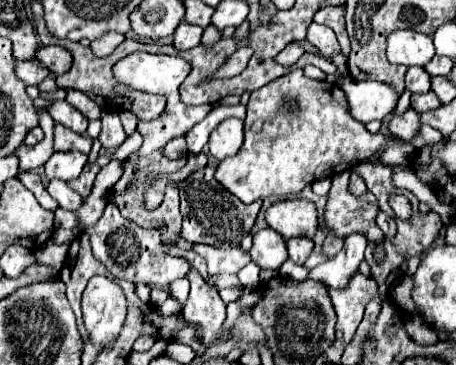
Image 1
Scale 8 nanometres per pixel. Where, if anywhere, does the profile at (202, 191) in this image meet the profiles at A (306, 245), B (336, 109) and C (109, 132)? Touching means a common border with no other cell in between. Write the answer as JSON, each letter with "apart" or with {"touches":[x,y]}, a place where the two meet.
{"A":"apart","B":{"touches":[230,191]},"C":"apart"}

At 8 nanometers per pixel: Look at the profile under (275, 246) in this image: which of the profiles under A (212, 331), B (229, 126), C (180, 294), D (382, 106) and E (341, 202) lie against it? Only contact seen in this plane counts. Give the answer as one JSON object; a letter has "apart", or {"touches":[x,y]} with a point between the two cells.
{"A":"apart","B":"apart","C":"apart","D":"apart","E":"apart"}

